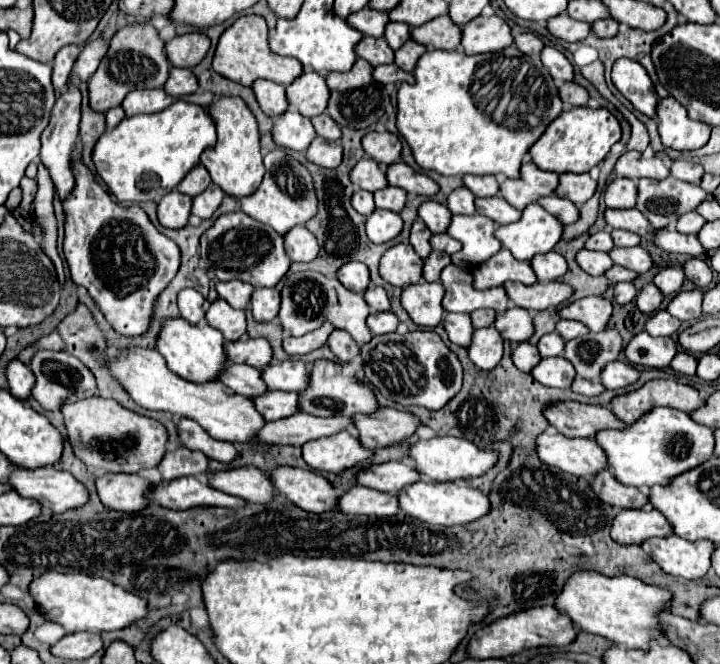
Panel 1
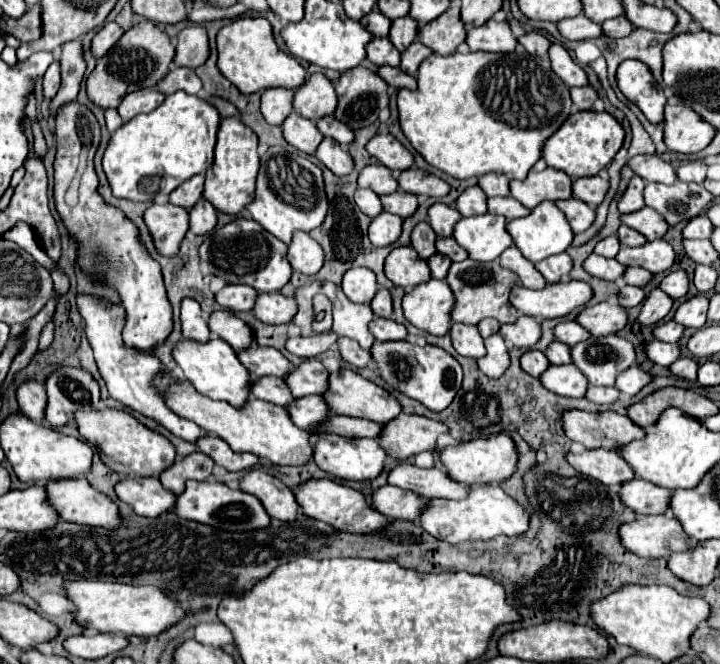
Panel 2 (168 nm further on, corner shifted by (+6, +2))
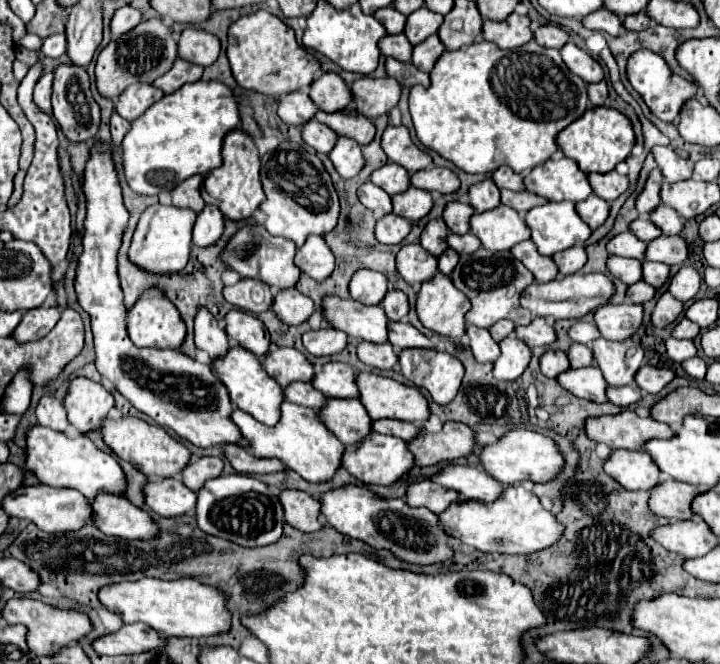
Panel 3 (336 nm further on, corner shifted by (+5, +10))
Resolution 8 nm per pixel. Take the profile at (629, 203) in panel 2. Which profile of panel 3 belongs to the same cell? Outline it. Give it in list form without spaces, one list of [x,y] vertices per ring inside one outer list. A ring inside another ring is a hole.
[[[654,168],[644,184],[644,190],[638,194],[636,198],[636,210],[640,212],[640,216],[646,216],[648,212],[652,212],[658,202],[660,202],[660,186],[662,186],[662,172],[658,168]]]

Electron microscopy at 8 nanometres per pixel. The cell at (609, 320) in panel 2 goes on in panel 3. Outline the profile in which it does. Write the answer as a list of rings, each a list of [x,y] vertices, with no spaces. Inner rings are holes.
[[[606,304],[594,312],[594,322],[606,340],[626,340],[642,324],[642,306]]]

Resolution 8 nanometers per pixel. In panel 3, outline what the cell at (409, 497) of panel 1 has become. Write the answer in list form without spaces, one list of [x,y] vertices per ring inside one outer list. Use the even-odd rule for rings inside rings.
[[[506,486],[502,496],[490,504],[478,500],[468,500],[462,504],[450,504],[446,512],[438,514],[442,530],[482,552],[500,552],[500,554],[530,554],[542,548],[552,546],[562,536],[562,526],[556,518],[542,508],[540,500],[522,486]]]

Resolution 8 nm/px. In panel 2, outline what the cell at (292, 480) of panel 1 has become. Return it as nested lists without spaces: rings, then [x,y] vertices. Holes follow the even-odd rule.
[[[309,480],[305,484],[299,486],[299,490],[295,492],[297,502],[301,506],[301,510],[313,518],[313,520],[321,520],[325,524],[331,524],[335,530],[339,532],[349,532],[349,534],[375,534],[385,530],[393,520],[387,518],[385,514],[377,512],[369,500],[365,498],[363,492],[353,490],[349,486],[337,484],[333,480]]]

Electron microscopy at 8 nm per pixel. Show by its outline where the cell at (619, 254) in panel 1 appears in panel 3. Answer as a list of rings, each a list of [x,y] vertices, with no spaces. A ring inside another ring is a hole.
[[[658,236],[646,246],[646,260],[664,262],[668,266],[682,264],[688,256],[688,248],[684,238],[680,236]]]

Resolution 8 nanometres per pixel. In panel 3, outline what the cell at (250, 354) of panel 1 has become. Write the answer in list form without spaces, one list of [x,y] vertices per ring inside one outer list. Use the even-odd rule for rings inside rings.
[[[276,346],[264,356],[262,364],[264,370],[274,380],[278,380],[280,386],[288,386],[290,382],[310,382],[314,374],[312,364],[296,348]]]

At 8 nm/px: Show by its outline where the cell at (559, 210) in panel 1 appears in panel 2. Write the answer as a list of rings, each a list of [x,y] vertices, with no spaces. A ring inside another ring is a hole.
[[[573,198],[573,200],[559,200],[555,204],[565,212],[565,216],[567,216],[567,220],[569,220],[569,224],[571,224],[575,234],[585,232],[593,224],[593,220],[595,220],[595,210],[591,206],[587,206],[585,202],[577,200],[577,198]]]

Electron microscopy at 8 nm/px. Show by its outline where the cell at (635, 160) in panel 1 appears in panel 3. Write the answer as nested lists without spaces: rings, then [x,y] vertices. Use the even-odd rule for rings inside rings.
[[[654,146],[652,154],[654,154],[654,160],[656,160],[660,172],[664,174],[664,178],[668,182],[686,180],[692,176],[692,166],[688,164],[688,160],[680,158],[670,146]]]

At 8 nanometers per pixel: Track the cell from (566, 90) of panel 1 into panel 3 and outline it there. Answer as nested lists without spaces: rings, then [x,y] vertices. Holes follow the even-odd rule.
[[[604,80],[602,82],[594,82],[594,84],[588,84],[586,90],[588,90],[588,100],[594,106],[602,106],[604,100],[608,98],[608,86],[606,86]]]

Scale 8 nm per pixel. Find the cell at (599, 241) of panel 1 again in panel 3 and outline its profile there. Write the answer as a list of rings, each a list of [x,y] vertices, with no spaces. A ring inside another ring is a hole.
[[[622,232],[616,234],[614,238],[608,240],[606,250],[614,256],[624,256],[624,258],[638,258],[644,260],[644,250],[646,250],[646,242],[638,240],[632,232]]]

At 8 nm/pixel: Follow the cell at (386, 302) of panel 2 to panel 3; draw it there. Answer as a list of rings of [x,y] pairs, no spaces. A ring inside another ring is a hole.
[[[388,290],[386,296],[382,298],[382,308],[388,316],[388,320],[396,322],[396,320],[404,320],[410,306],[408,306],[408,298],[402,290]]]

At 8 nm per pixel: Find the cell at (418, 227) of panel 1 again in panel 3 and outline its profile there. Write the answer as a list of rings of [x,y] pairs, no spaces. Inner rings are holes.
[[[442,218],[438,220],[430,220],[424,230],[422,230],[422,236],[420,236],[420,244],[424,250],[428,250],[432,256],[440,256],[448,246],[446,246],[446,234],[448,234],[448,228],[444,224]]]

